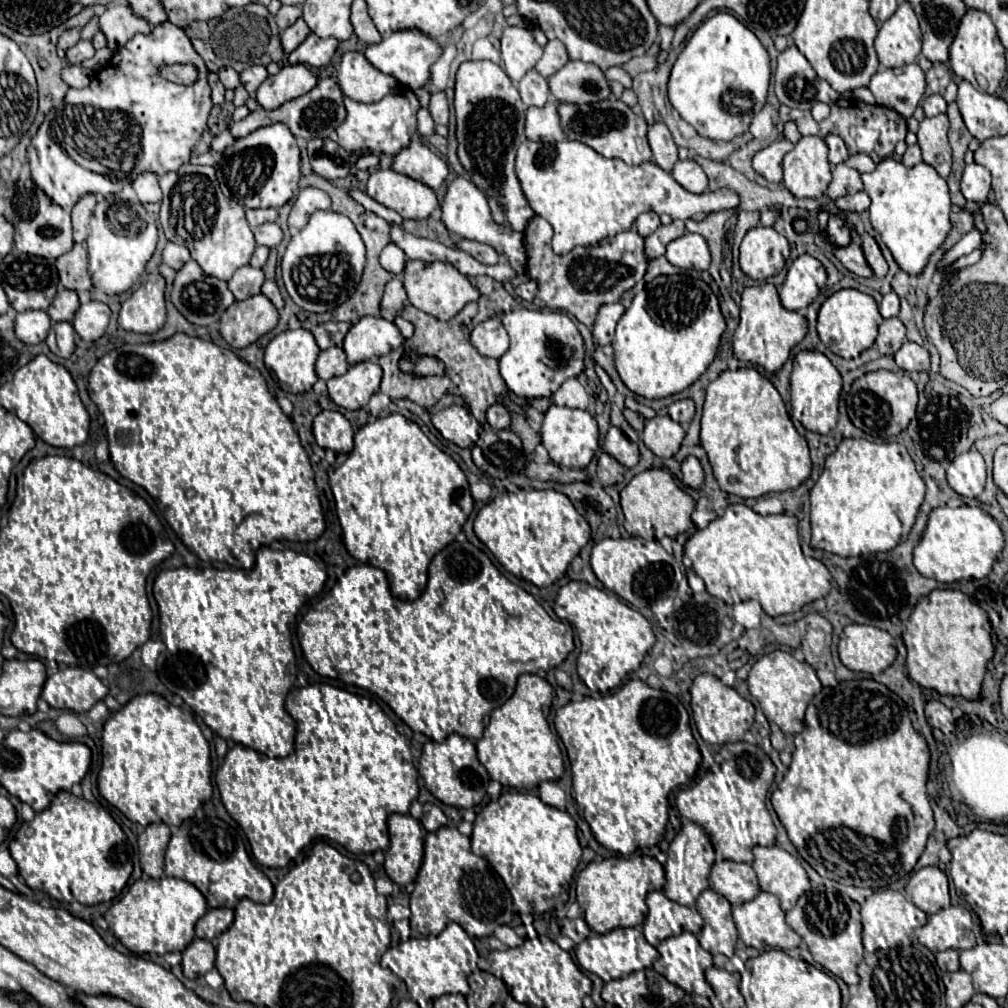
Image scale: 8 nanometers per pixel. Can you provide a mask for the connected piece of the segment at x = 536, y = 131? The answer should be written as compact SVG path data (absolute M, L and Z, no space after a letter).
M546 102L542 108L530 106L526 112L526 136L530 140L558 142L566 140L566 134L558 116L558 102Z

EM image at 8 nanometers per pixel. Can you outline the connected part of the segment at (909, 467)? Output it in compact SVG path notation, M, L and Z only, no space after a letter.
M844 438L834 454L824 462L824 472L810 490L810 523L812 548L820 548L838 556L862 556L890 552L904 540L916 522L924 502L926 484L916 472L908 450L898 442L876 442L865 438Z

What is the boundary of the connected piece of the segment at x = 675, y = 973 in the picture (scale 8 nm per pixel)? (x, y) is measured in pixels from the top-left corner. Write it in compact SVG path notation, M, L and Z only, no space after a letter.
M682 932L680 936L670 936L658 946L660 958L654 962L654 970L660 972L668 982L680 986L688 994L700 994L714 998L704 972L712 966L712 954L706 952L694 934Z

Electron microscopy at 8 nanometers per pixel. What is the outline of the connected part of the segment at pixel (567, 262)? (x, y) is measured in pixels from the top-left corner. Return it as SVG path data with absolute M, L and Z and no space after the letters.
M534 216L524 230L528 250L528 276L538 282L538 292L533 303L541 310L562 310L578 318L578 322L592 326L602 304L618 302L622 292L630 290L646 272L644 240L630 228L612 238L604 238L594 246L576 246L570 254L558 256L550 244L550 224Z

